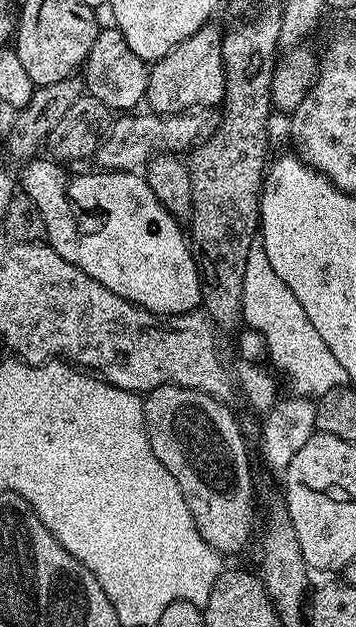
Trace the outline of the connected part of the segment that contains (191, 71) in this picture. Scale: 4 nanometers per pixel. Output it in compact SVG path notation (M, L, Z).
M210 22L195 30L191 38L179 42L175 50L171 50L150 67L145 100L154 113L167 116L188 108L212 109L213 104L220 105L224 101L225 63L221 53L223 32L215 25L216 23Z

